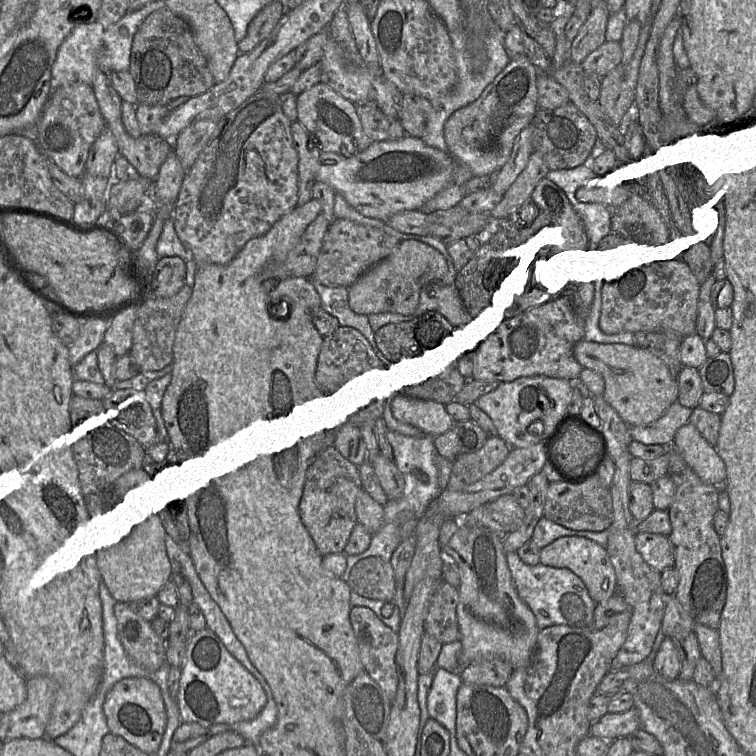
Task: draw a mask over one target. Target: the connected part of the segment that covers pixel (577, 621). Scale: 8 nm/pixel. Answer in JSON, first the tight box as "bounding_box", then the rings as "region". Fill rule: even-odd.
{"bounding_box":[506,552,597,630],"region":[[[506,552],[513,584],[521,600],[536,617],[540,630],[555,625],[586,628],[593,623],[597,603],[590,597],[583,581],[567,568],[553,568],[543,564],[525,564],[516,552]]]}

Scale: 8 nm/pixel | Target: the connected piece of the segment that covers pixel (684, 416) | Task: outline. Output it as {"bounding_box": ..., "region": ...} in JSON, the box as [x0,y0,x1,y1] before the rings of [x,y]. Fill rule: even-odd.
{"bounding_box":[630,400,692,445],"region":[[[676,400],[666,413],[653,423],[630,427],[630,436],[644,444],[672,445],[675,433],[689,423],[692,411],[692,408],[682,406]]]}

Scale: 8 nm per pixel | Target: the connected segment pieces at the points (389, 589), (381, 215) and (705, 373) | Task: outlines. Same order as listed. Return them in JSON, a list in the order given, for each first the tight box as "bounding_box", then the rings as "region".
[{"bounding_box":[348,556,396,602],"region":[[[379,556],[358,560],[352,567],[348,584],[351,590],[371,599],[393,602],[396,586],[390,561]]]},{"bounding_box":[316,134,456,221],"region":[[[406,134],[399,140],[372,142],[365,150],[351,157],[323,152],[319,157],[316,181],[329,185],[335,194],[342,195],[346,202],[363,216],[385,221],[399,212],[419,211],[453,181],[455,170],[456,163],[449,155],[429,147],[420,138]]]},{"bounding_box":[698,351,734,396],"region":[[[720,351],[707,357],[698,369],[704,391],[730,396],[734,390],[734,373],[729,353]]]}]

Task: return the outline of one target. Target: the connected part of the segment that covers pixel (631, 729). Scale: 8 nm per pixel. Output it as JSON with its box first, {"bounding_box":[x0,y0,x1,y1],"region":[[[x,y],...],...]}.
{"bounding_box":[590,707,641,741],"region":[[[635,707],[622,713],[607,713],[590,725],[590,734],[594,737],[613,741],[629,737],[641,728],[639,713]]]}

